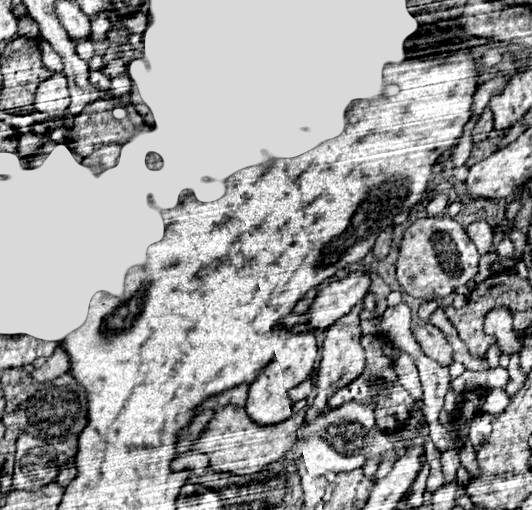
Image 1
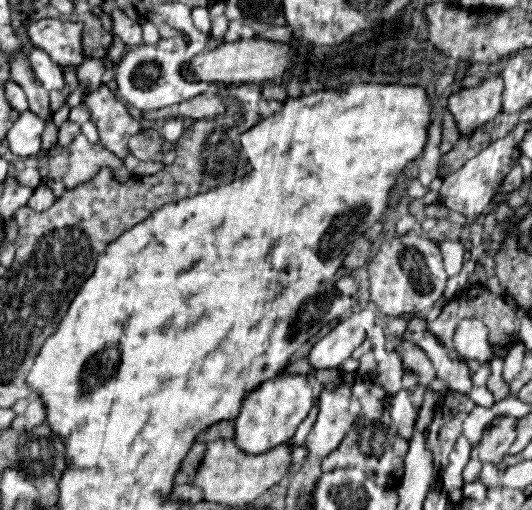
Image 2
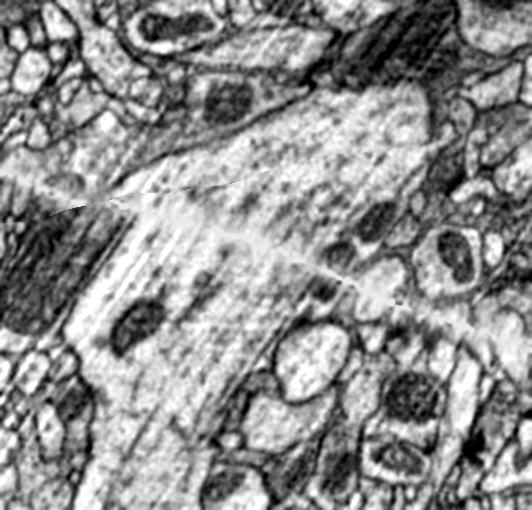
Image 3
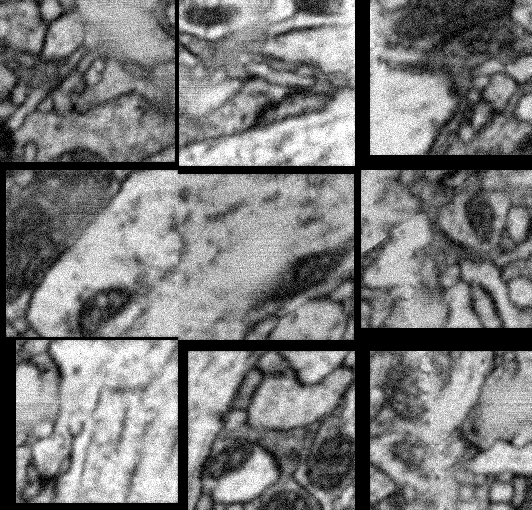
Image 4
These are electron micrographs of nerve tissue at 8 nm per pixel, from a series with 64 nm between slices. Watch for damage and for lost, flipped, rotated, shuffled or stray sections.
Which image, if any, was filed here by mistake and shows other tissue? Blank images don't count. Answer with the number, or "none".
none

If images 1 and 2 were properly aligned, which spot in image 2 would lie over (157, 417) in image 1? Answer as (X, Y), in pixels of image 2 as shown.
(142, 456)

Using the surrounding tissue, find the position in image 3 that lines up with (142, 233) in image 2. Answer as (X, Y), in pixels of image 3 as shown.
(138, 182)

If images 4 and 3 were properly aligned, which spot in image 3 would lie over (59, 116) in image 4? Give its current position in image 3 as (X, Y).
(36, 143)

